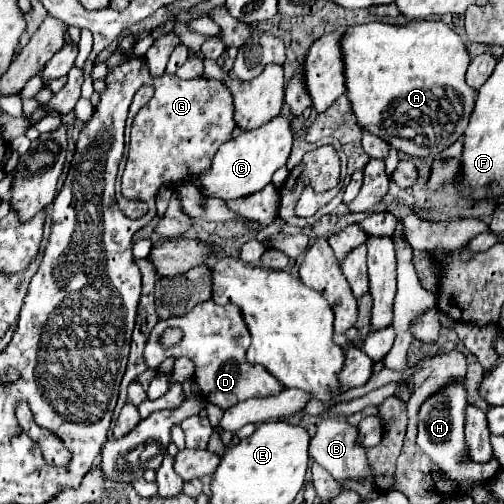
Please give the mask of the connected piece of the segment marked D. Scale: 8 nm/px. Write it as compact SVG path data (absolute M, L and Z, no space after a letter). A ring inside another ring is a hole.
M207 300L207 302L199 302L185 316L159 320L155 328L151 330L143 356L151 370L155 370L169 356L191 358L195 362L195 380L201 388L203 398L227 410L233 404L249 400L249 398L267 398L267 396L277 396L283 392L283 384L279 384L279 380L275 380L275 376L271 376L261 364L247 362L245 350L249 348L249 344L251 344L251 334L247 330L247 324L243 320L239 306L237 304L221 306L221 304L215 304L213 300ZM167 328L179 328L183 332L181 342L171 348L165 348L161 344L161 334Z

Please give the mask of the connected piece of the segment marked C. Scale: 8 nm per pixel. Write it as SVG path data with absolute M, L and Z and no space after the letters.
M275 116L273 120L269 120L267 124L255 128L255 130L247 130L243 134L239 134L237 138L225 142L215 158L213 158L213 166L211 172L207 176L199 176L195 178L195 186L201 188L201 192L205 196L217 196L223 200L229 198L241 198L247 196L251 192L257 192L261 188L265 188L271 182L271 176L277 168L285 166L293 148L293 128L291 128L291 120L287 116Z

